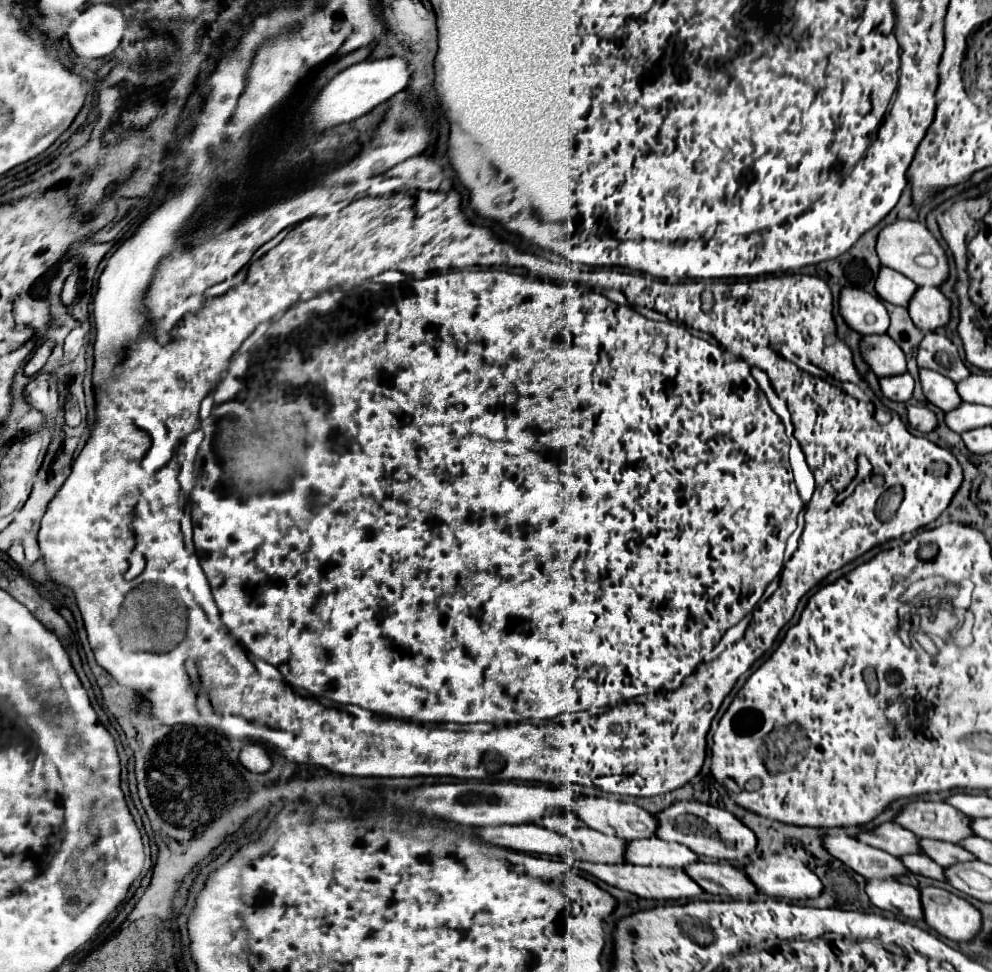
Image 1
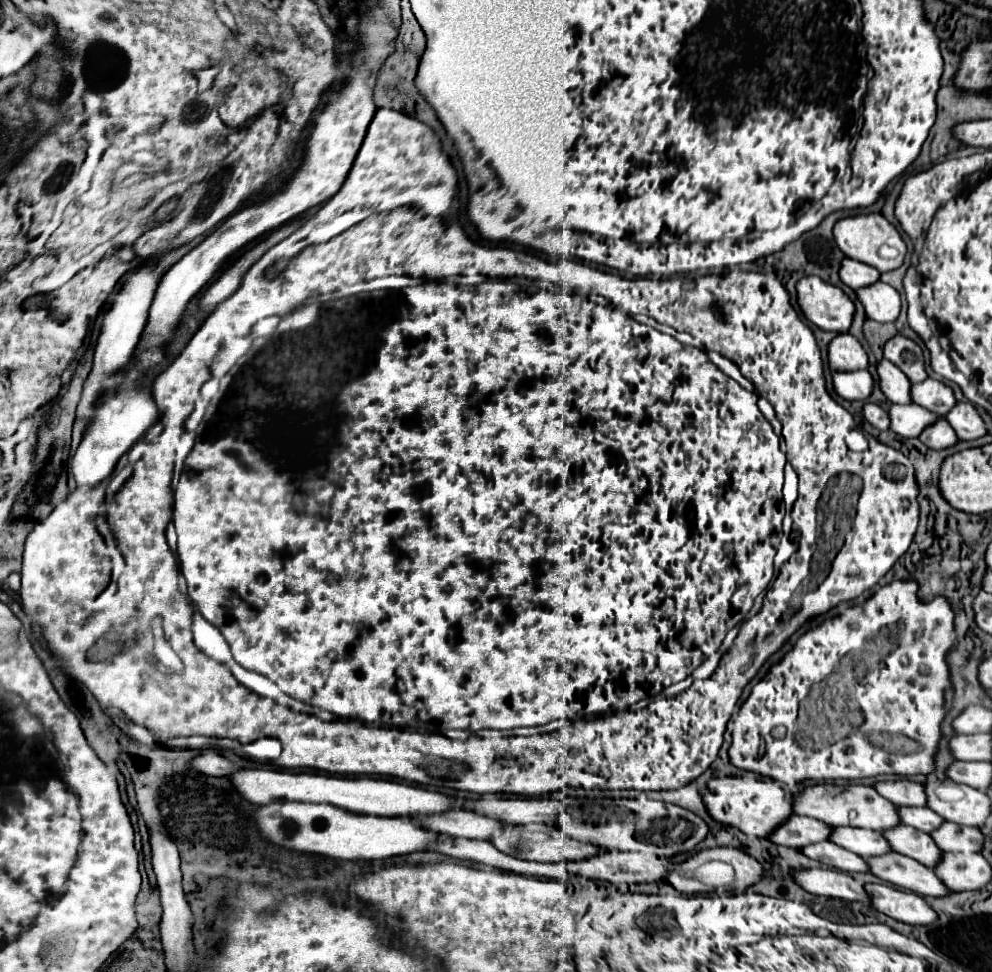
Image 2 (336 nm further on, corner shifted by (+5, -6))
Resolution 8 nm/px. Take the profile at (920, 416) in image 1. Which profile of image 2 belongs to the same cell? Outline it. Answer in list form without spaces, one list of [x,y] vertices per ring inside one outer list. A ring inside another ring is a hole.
[[[865,404],[863,406],[863,416],[871,426],[875,426],[879,430],[889,430],[889,414],[881,406]]]

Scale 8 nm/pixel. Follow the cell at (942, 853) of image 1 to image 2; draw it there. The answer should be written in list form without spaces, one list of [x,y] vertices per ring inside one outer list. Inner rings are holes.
[[[839,826],[831,834],[831,842],[835,842],[837,846],[843,846],[845,850],[851,850],[859,856],[865,856],[865,858],[871,858],[873,854],[891,854],[893,852],[893,848],[889,846],[889,842],[885,842],[885,836],[881,832],[865,830],[865,828]]]

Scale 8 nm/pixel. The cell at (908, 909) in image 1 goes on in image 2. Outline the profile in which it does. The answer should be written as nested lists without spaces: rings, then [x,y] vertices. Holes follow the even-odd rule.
[[[811,868],[811,870],[799,870],[793,876],[797,884],[811,894],[853,900],[853,902],[871,902],[865,886],[845,872],[835,872],[829,868]]]

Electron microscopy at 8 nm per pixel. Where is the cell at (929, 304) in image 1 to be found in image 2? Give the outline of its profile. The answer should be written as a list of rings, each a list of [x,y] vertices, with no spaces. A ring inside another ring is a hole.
[[[875,282],[873,286],[857,290],[857,296],[865,306],[867,318],[871,320],[895,322],[901,314],[901,296],[885,282]]]

